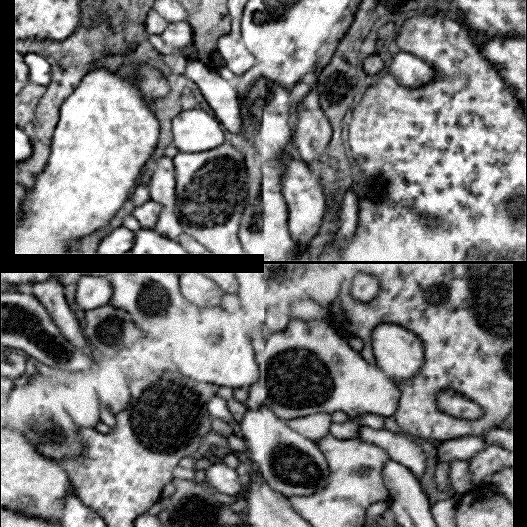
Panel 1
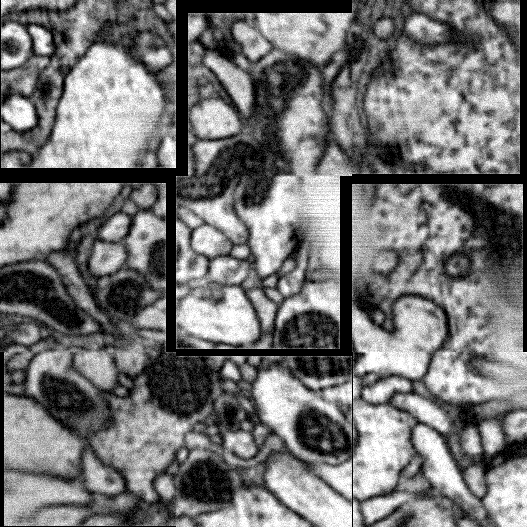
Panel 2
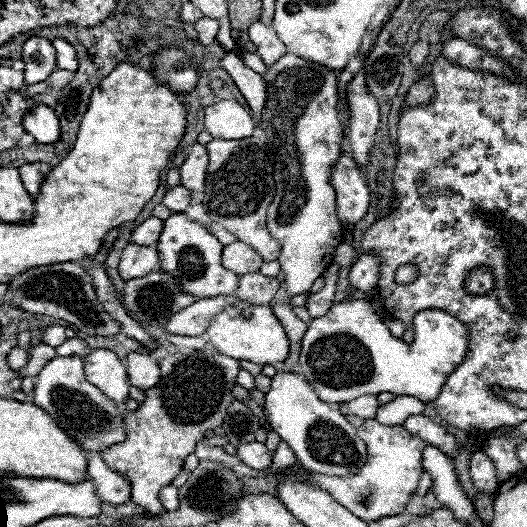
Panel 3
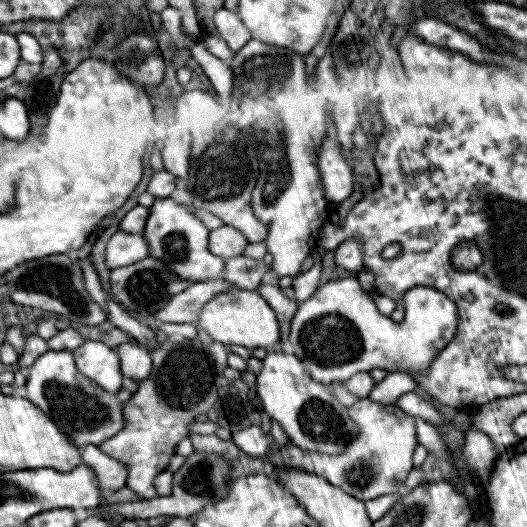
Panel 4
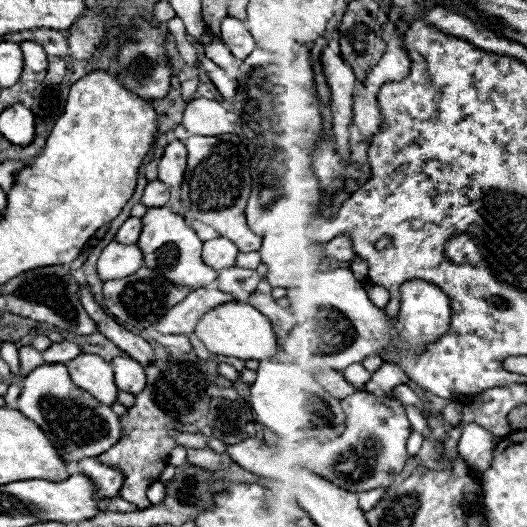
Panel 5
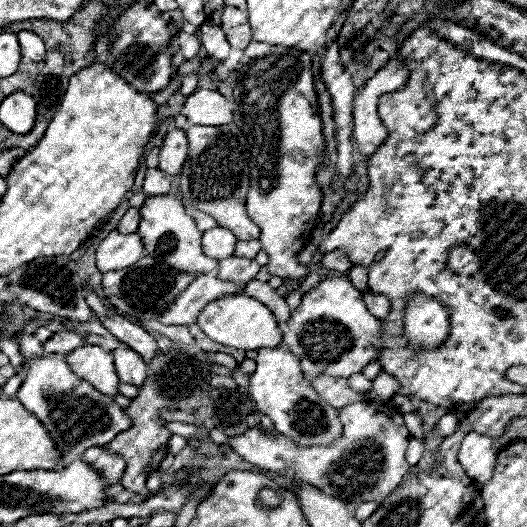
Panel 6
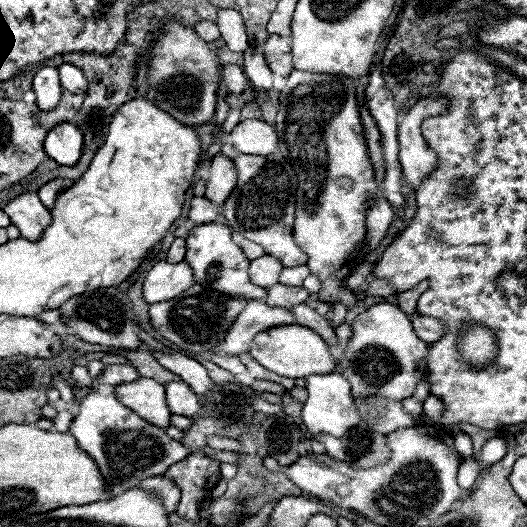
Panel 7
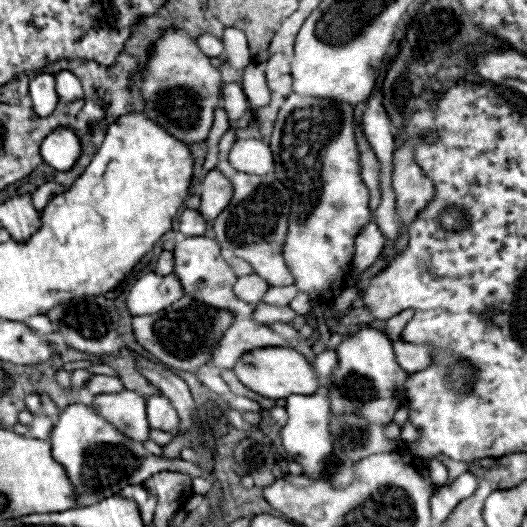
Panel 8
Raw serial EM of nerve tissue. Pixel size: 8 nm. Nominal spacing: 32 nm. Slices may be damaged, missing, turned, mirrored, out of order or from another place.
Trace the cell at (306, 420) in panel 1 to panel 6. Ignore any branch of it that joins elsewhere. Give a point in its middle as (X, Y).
(360, 383)

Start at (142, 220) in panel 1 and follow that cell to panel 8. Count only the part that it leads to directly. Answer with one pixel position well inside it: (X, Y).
(193, 225)

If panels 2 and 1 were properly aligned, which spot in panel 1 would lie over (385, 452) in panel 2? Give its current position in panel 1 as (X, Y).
(354, 488)

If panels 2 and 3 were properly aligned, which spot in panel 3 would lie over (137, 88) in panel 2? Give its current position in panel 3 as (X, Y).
(161, 107)

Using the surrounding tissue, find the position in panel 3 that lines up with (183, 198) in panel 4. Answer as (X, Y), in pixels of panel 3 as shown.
(198, 212)

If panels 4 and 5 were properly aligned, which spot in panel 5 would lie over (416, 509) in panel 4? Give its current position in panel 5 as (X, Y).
(410, 500)

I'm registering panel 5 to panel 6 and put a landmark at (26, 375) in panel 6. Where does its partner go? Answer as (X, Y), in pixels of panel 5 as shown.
(26, 385)

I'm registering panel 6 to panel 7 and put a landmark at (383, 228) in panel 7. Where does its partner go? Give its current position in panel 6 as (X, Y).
(336, 202)

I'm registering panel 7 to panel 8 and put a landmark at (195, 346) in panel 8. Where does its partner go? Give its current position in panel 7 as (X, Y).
(212, 331)

